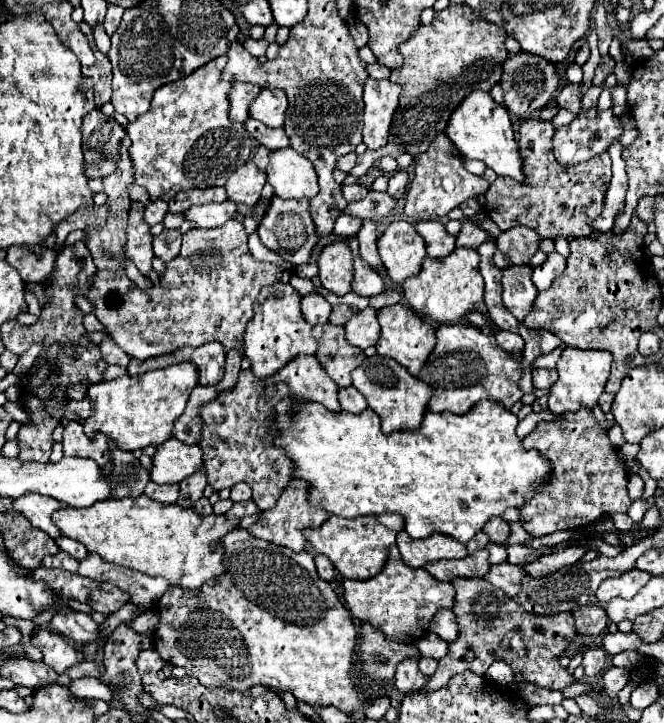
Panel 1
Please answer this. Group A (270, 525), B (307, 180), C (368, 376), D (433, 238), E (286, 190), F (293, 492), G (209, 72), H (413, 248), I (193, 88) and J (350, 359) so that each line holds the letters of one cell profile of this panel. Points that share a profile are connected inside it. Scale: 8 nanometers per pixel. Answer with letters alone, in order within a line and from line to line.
A F
B E
C
D
G I
H
J

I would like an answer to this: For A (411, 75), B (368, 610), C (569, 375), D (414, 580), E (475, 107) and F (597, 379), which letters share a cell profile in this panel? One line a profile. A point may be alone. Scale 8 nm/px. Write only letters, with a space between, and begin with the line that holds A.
A
B D
C F
E

